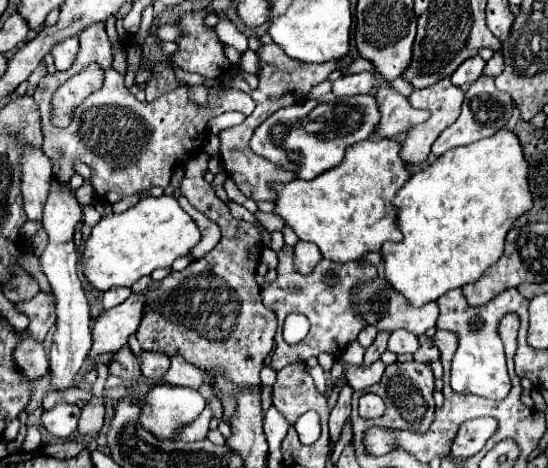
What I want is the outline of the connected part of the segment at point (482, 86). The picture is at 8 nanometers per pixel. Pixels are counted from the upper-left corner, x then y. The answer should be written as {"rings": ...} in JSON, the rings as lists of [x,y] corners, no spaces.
{"rings":[[[488,75],[478,77],[468,87],[468,91],[464,93],[464,103],[462,103],[460,117],[448,129],[444,129],[440,133],[440,137],[432,145],[432,153],[436,157],[440,157],[448,149],[454,149],[454,147],[460,147],[460,145],[468,145],[468,143],[474,143],[478,139],[484,139],[484,137],[494,135],[496,131],[500,131],[500,129],[506,127],[508,119],[512,117],[512,109],[514,109],[514,103],[512,103],[510,95],[508,93],[502,93],[502,91],[498,91],[494,87],[494,77],[488,77]]]}

